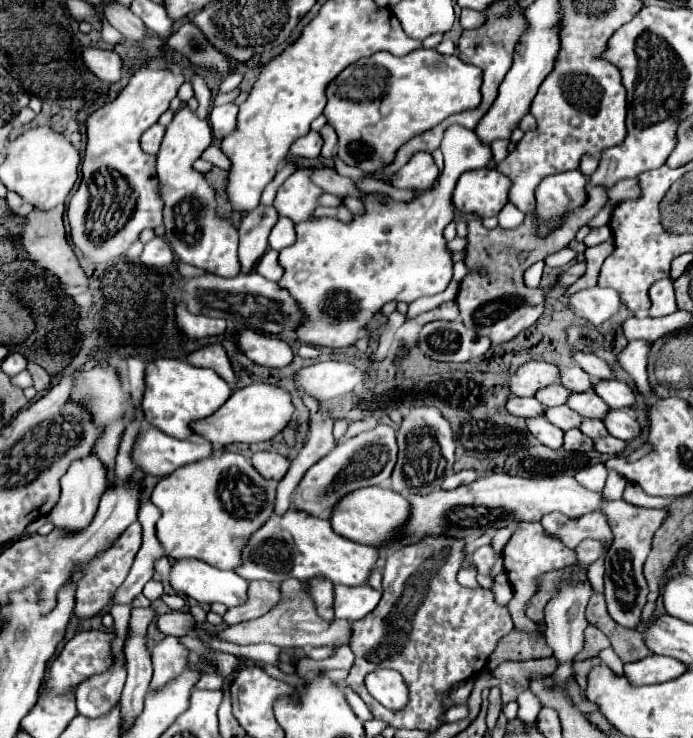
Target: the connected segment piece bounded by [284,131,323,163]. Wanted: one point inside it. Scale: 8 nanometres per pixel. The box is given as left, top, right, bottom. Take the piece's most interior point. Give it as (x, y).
(309, 146)

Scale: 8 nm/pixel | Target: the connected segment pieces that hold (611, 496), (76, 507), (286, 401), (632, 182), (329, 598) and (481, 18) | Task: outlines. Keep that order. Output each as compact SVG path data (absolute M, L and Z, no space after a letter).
M610 470L606 484L603 489L604 500L620 500L622 499L623 491L627 485L624 477L621 477L616 471Z
M91 449L89 457L73 461L69 465L67 473L61 477L61 497L59 497L57 505L51 509L51 513L47 515L47 519L57 527L65 527L65 529L73 529L73 531L87 527L97 511L97 499L101 497L101 493L107 487L107 473L109 471L97 457L95 449Z
M251 383L239 391L235 391L211 417L205 421L197 421L193 429L197 435L213 445L227 445L227 443L259 443L269 441L277 433L281 433L291 417L293 417L293 403L291 395L275 385L267 383Z
M625 179L621 183L615 185L615 189L611 189L609 193L609 199L613 203L613 207L625 199L635 199L639 197L639 185L637 185L637 179Z
M315 579L315 581L309 581L311 585L311 595L313 595L313 601L317 603L317 613L323 617L326 621L333 621L334 610L334 592L331 581L327 579Z
M463 8L460 14L460 25L464 30L482 26L486 21L486 15L467 8Z

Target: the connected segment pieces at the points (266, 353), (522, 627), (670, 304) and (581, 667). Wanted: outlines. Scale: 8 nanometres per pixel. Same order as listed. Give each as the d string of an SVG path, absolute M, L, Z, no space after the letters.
M249 329L239 333L239 347L257 365L265 367L285 367L293 361L293 351L289 343L273 335L261 335Z
M519 523L515 533L511 535L511 539L507 541L507 545L503 547L503 567L505 567L505 575L513 587L513 599L509 601L509 611L511 611L511 617L513 617L513 623L515 623L515 629L517 631L529 631L529 633L541 633L541 629L537 627L537 623L533 623L531 619L527 619L525 615L525 605L527 601L539 591L539 577L543 573L549 573L549 571L555 571L555 569L561 569L561 567L567 567L567 565L573 565L575 561L575 553L573 549L565 547L559 539L555 537L545 537L543 535L543 527L541 523Z
M665 277L661 281L655 281L649 287L649 299L651 299L651 309L649 309L651 317L663 317L677 311L673 295L673 279Z
M599 657L589 659L589 661L577 661L577 663L573 665L573 671L575 671L575 675L577 675L579 687L585 687L585 685L587 685L587 673L589 673L589 669L593 669L593 667L597 667L597 665L601 665L601 659L599 659Z

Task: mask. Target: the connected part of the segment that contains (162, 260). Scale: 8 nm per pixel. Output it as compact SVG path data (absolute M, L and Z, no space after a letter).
M153 237L145 245L143 255L141 255L141 261L145 265L169 265L169 263L173 263L173 259L175 259L175 255L163 237Z

